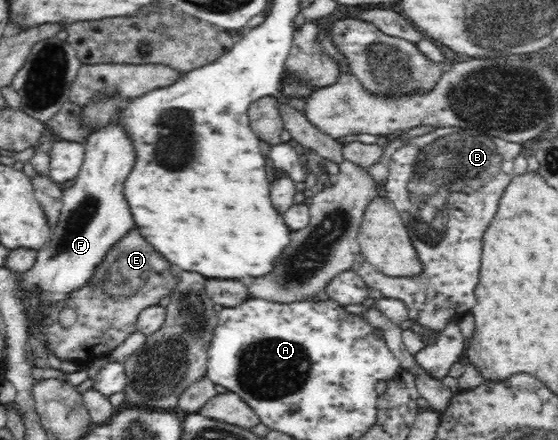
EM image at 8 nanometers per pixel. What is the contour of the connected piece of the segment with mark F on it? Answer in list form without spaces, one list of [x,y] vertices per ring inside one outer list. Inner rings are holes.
[[[118,116],[113,117],[104,127],[97,128],[91,133],[84,144],[84,160],[80,172],[75,178],[75,183],[62,193],[62,208],[59,221],[55,229],[51,229],[51,236],[45,245],[38,250],[35,261],[23,276],[27,277],[27,289],[37,285],[43,293],[43,305],[51,305],[59,299],[65,299],[69,293],[83,287],[91,275],[95,266],[101,261],[101,257],[107,253],[109,245],[115,243],[134,228],[133,214],[125,195],[125,179],[129,177],[135,162],[133,140],[129,139],[129,132],[125,131]]]

